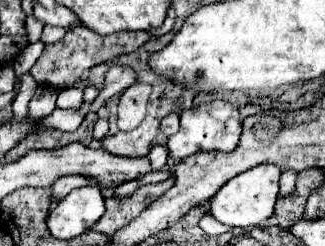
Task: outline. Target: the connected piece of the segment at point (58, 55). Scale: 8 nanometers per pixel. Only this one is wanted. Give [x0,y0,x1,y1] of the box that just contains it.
[31,24,153,88]

